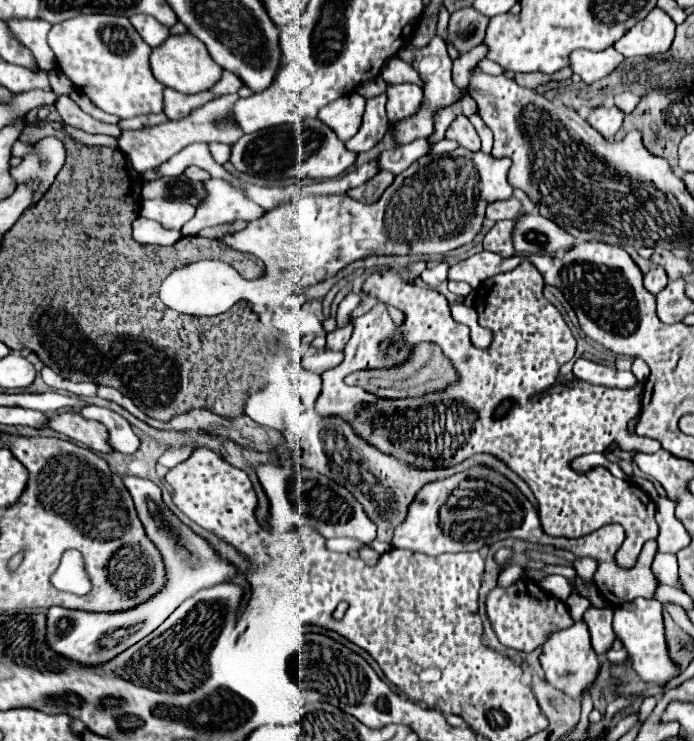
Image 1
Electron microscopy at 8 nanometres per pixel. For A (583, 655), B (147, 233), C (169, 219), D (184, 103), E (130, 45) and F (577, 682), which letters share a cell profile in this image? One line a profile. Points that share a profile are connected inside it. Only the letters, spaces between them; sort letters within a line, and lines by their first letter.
A F
B
C
D
E

